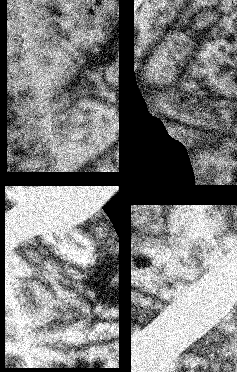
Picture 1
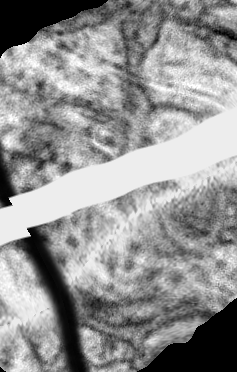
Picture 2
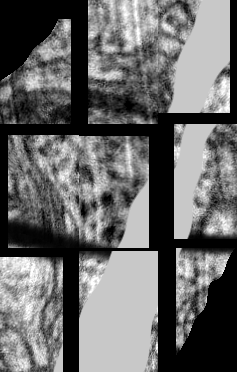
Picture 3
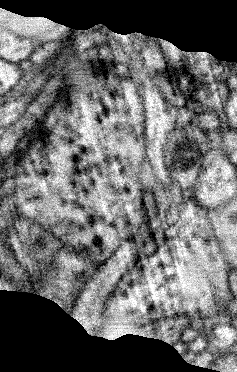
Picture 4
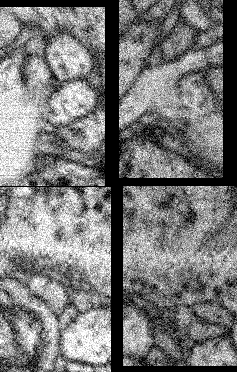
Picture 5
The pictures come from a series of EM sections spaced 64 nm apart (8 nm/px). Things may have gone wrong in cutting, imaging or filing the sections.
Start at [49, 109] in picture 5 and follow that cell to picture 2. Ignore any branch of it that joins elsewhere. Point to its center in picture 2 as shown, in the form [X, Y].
[172, 131]

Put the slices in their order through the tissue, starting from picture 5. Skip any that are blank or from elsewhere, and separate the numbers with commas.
5, 1, 4, 3, 2

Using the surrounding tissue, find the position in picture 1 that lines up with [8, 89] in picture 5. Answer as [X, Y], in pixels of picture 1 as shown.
[64, 243]

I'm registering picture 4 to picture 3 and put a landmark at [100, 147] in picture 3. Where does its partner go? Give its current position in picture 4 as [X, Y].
[61, 155]

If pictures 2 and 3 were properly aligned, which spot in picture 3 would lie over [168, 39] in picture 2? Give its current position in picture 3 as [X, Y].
[32, 313]

